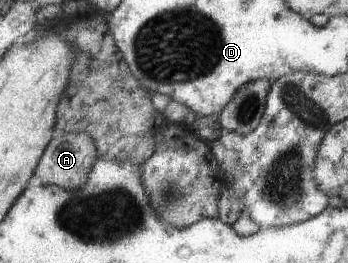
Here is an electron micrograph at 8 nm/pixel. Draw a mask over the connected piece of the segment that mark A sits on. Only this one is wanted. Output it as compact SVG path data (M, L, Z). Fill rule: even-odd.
M57 132L41 155L36 176L42 184L77 189L92 170L96 151L87 133Z

